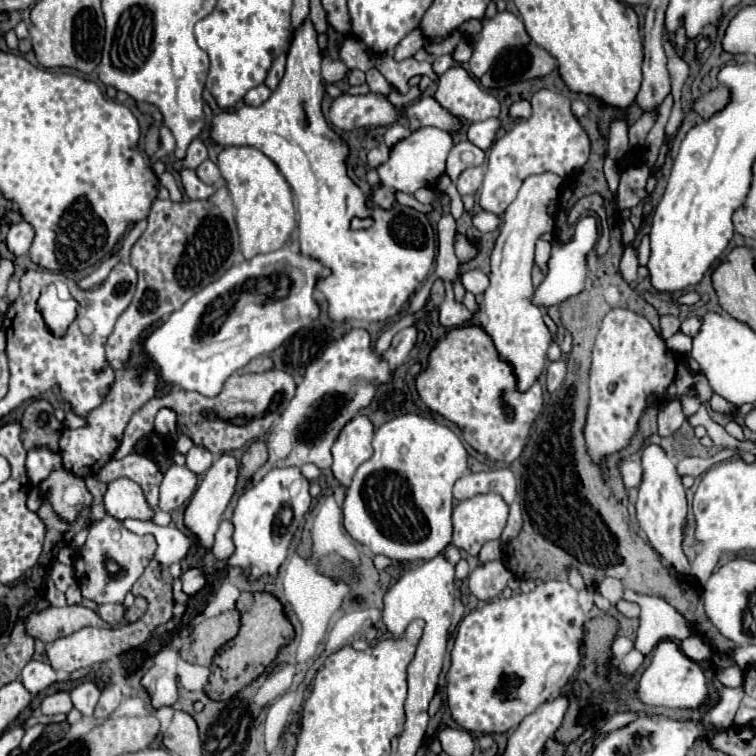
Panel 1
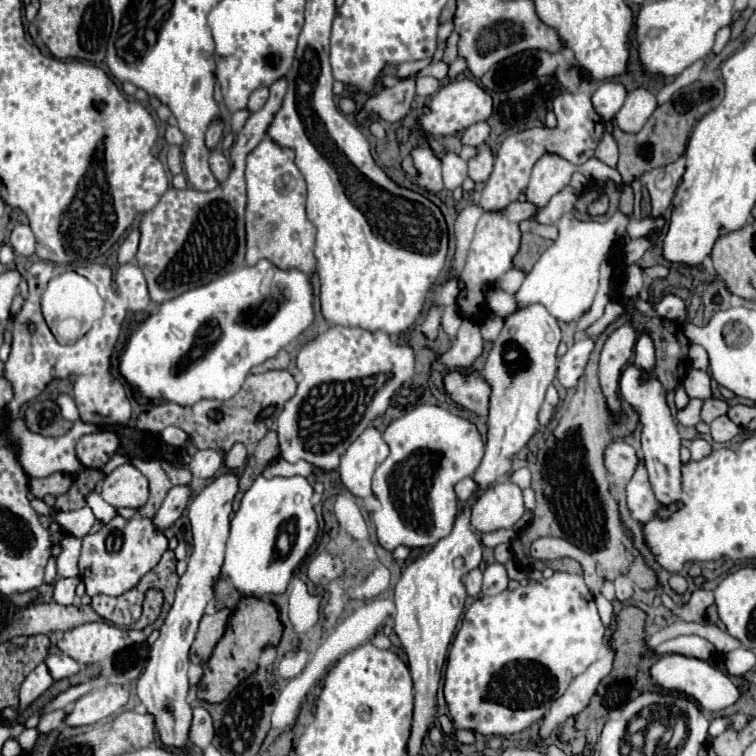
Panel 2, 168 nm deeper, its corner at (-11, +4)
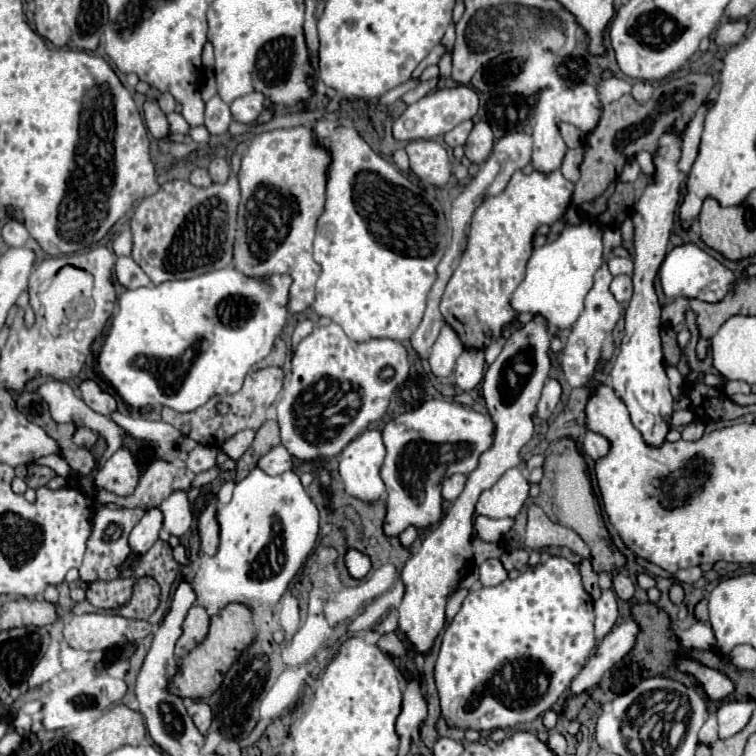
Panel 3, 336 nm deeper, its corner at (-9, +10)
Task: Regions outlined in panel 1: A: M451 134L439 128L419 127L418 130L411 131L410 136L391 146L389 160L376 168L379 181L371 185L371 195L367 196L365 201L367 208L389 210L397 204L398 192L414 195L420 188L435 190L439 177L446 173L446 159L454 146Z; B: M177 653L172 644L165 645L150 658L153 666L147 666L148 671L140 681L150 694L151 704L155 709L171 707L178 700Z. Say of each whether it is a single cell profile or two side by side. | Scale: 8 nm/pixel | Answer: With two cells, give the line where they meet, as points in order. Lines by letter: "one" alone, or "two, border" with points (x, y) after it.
A: one
B: one

